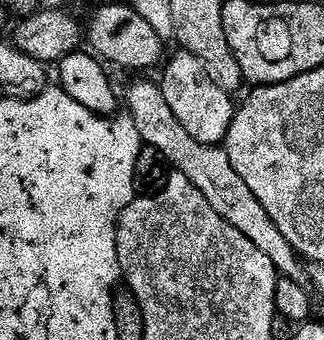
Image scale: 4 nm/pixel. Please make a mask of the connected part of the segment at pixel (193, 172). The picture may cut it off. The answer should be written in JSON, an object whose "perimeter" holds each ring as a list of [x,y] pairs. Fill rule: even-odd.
{"perimeter":[[[141,80],[129,88],[129,93],[123,96],[123,100],[129,103],[127,108],[128,116],[135,122],[136,129],[139,130],[142,143],[153,149],[158,149],[167,158],[170,167],[178,172],[187,174],[191,178],[191,186],[211,202],[211,210],[219,214],[235,230],[247,234],[263,254],[271,258],[271,262],[277,267],[278,273],[286,280],[294,280],[300,284],[305,284],[307,280],[307,268],[302,257],[297,251],[279,234],[279,226],[271,222],[271,214],[263,210],[263,205],[259,203],[259,198],[251,194],[251,189],[247,187],[247,182],[239,178],[239,173],[235,171],[235,166],[231,166],[231,160],[227,157],[224,147],[212,144],[205,144],[192,138],[191,134],[179,123],[179,118],[171,111],[171,106],[167,103],[160,85],[156,82]]]}

